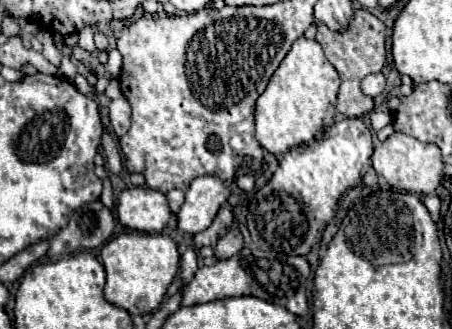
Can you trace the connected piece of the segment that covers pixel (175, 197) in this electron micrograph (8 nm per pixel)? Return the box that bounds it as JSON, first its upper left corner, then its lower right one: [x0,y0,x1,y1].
[166,189,184,213]

